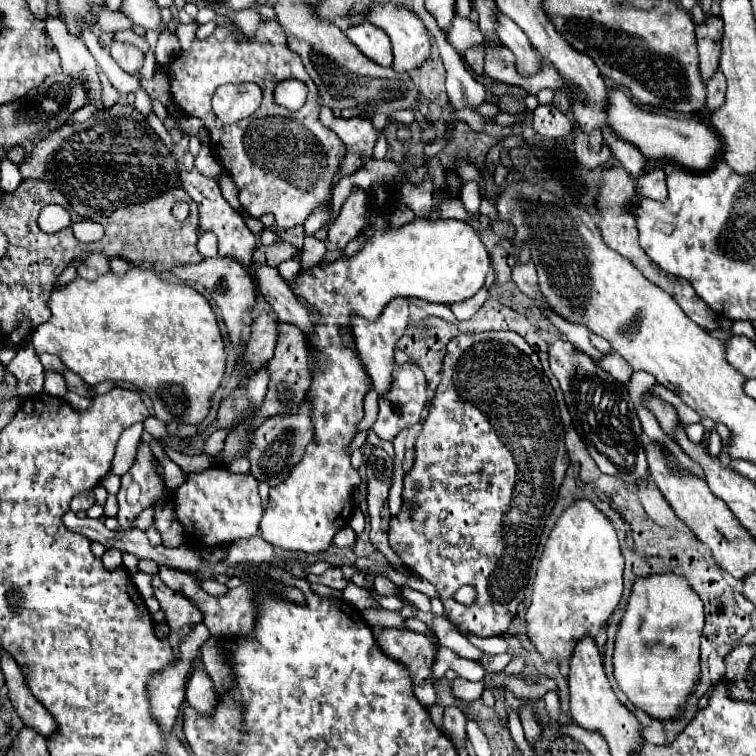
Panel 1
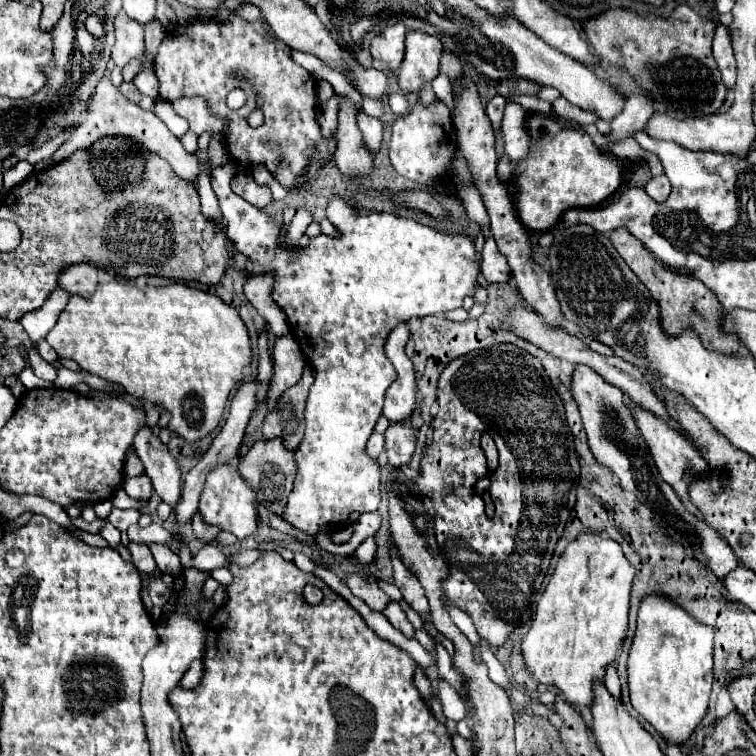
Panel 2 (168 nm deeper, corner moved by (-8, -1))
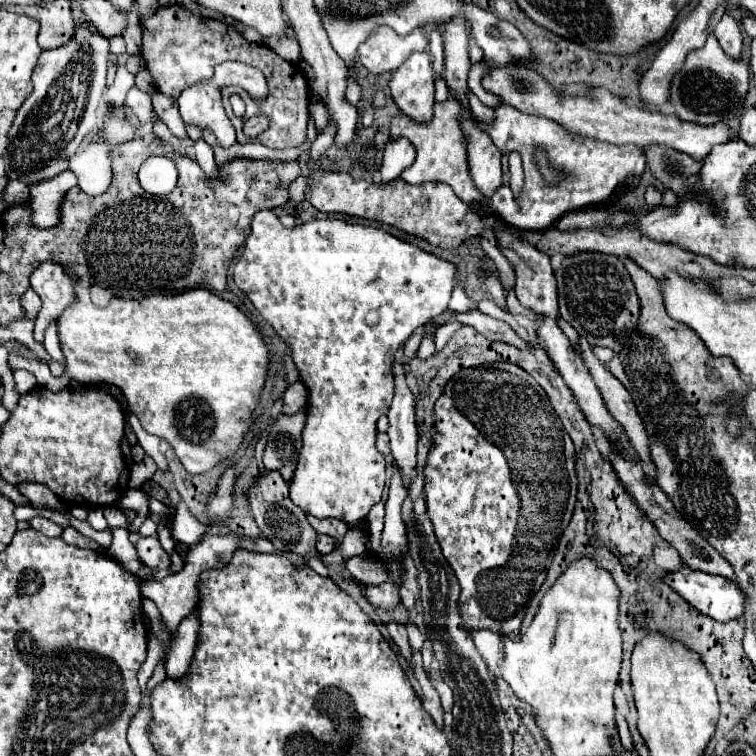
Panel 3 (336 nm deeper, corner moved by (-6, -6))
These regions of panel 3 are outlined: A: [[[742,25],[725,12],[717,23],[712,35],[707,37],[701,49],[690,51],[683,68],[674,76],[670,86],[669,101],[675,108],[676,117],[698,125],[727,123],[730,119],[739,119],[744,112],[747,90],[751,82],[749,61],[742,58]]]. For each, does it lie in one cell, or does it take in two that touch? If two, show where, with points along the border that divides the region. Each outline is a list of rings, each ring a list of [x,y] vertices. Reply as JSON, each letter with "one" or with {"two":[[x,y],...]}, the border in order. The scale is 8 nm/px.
{"A":{"two":[[712,34],[720,47],[730,57],[742,58]]}}

